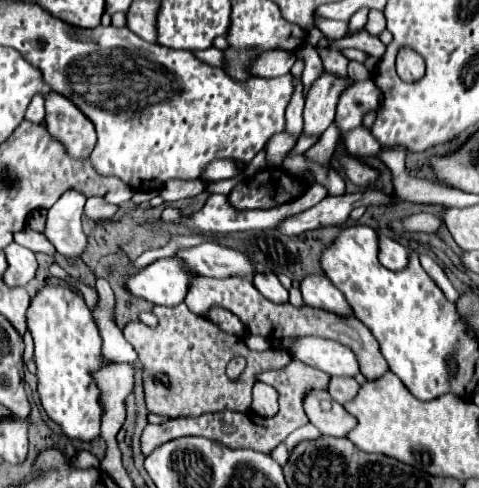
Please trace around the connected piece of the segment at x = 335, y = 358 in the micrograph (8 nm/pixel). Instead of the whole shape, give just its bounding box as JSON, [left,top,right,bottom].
[287,336,359,376]

